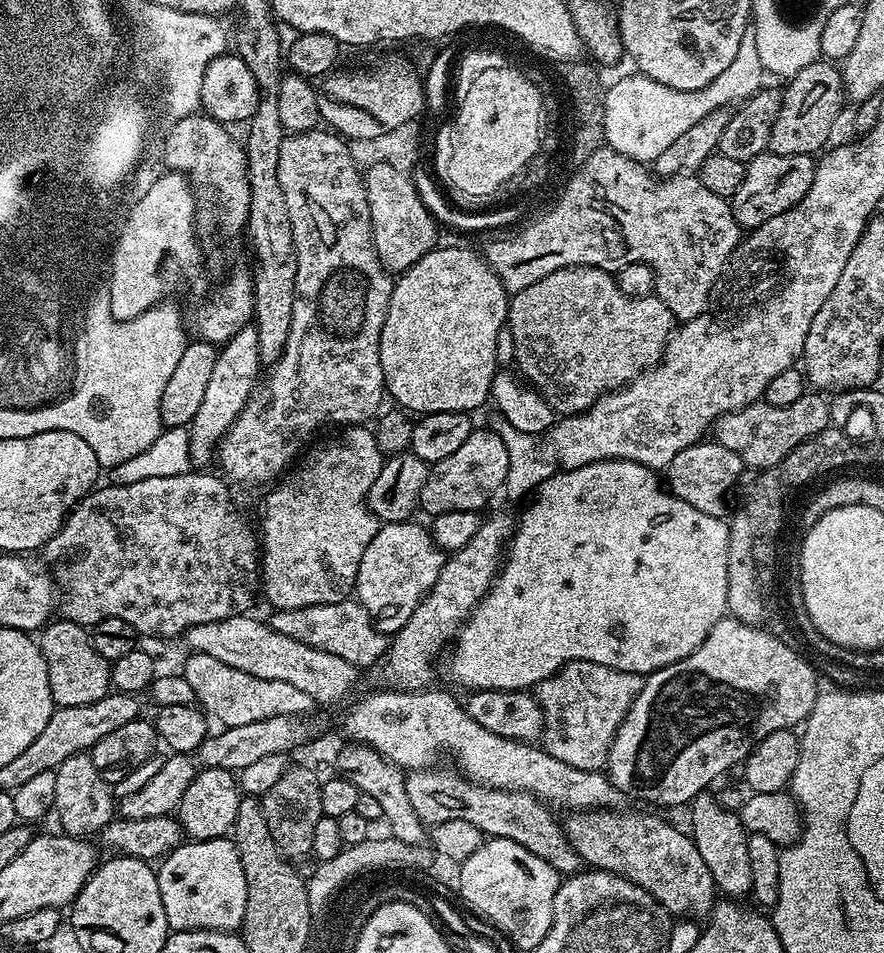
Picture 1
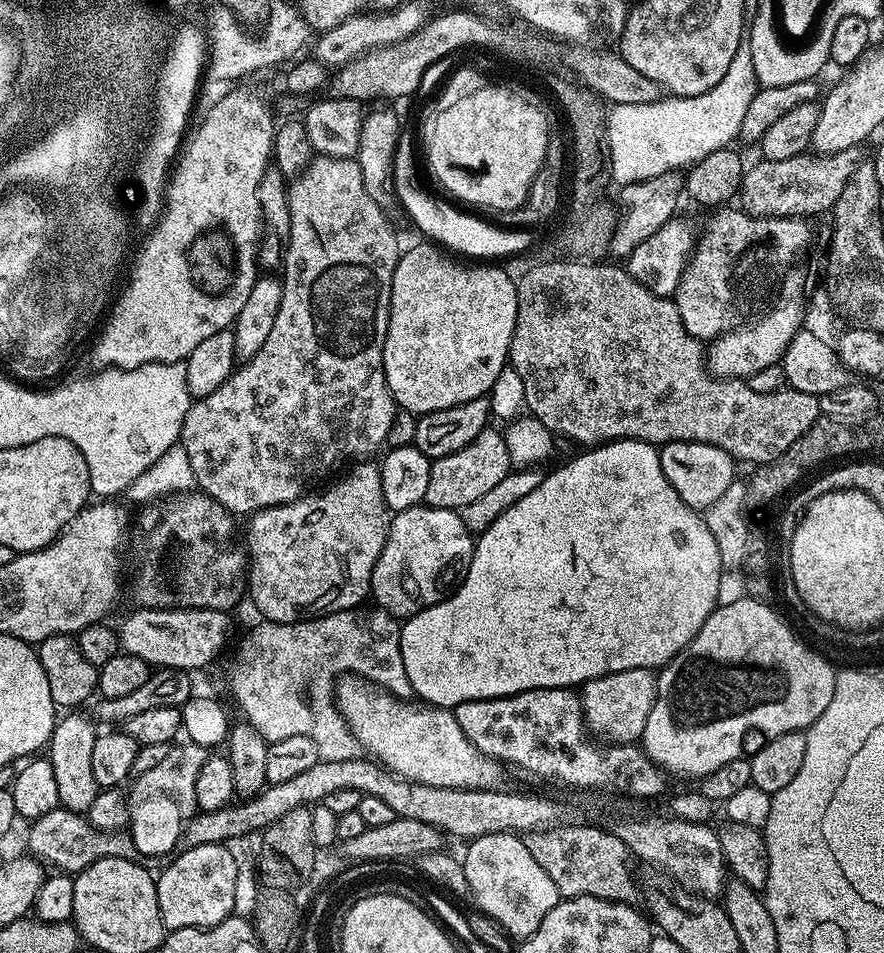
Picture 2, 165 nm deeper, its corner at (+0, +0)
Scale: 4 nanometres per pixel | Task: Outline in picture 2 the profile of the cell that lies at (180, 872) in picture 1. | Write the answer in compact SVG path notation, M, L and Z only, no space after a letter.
M227 843L184 848L172 858L177 860L169 859L168 869L156 876L158 910L168 932L183 928L212 928L233 915L240 868L236 865L235 854L228 848L231 847Z

